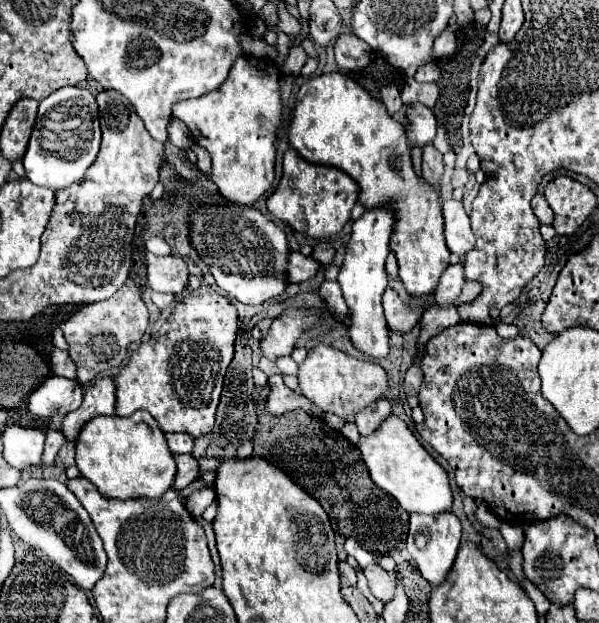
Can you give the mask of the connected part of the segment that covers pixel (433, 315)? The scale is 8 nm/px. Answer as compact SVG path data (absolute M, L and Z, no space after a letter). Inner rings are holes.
M430 307L424 313L424 321L420 321L420 325L422 325L422 333L420 333L420 339L418 339L420 351L424 353L424 347L426 347L428 339L430 339L430 335L436 335L436 333L440 333L446 327L456 325L458 321L460 321L460 317L458 317L454 307L444 307L444 309Z

